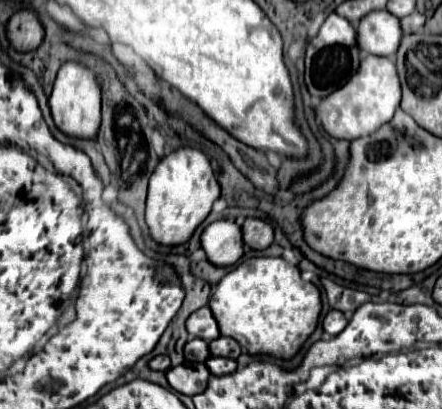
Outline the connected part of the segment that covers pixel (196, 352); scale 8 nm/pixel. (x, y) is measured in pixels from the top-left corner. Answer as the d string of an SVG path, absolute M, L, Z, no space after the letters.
M193 338L185 344L185 360L187 362L205 362L209 358L209 348L207 348L207 342L201 340L201 338Z

